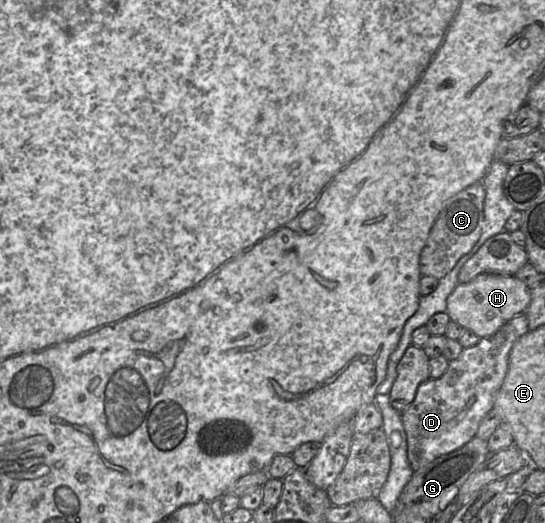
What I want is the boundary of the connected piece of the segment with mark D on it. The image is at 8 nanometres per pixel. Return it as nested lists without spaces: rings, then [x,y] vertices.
[[[516,315],[494,335],[480,338],[476,345],[463,348],[457,359],[449,361],[446,372],[440,378],[429,378],[418,387],[413,402],[401,413],[407,436],[407,457],[414,472],[424,468],[436,458],[461,448],[476,436],[481,420],[494,406],[495,396],[508,370],[510,351],[514,343],[528,331],[527,316]]]

